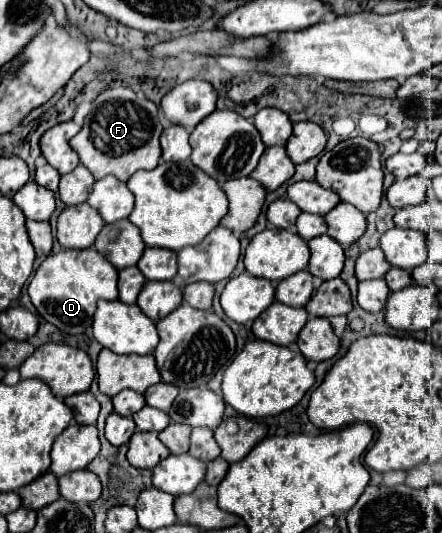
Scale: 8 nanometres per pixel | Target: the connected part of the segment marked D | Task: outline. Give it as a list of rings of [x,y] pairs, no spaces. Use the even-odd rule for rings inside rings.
[[[61,250],[59,254],[49,254],[43,264],[37,268],[33,280],[29,282],[29,298],[37,312],[57,326],[65,334],[83,334],[91,322],[97,308],[97,302],[103,300],[117,300],[117,268],[107,262],[97,250]]]

